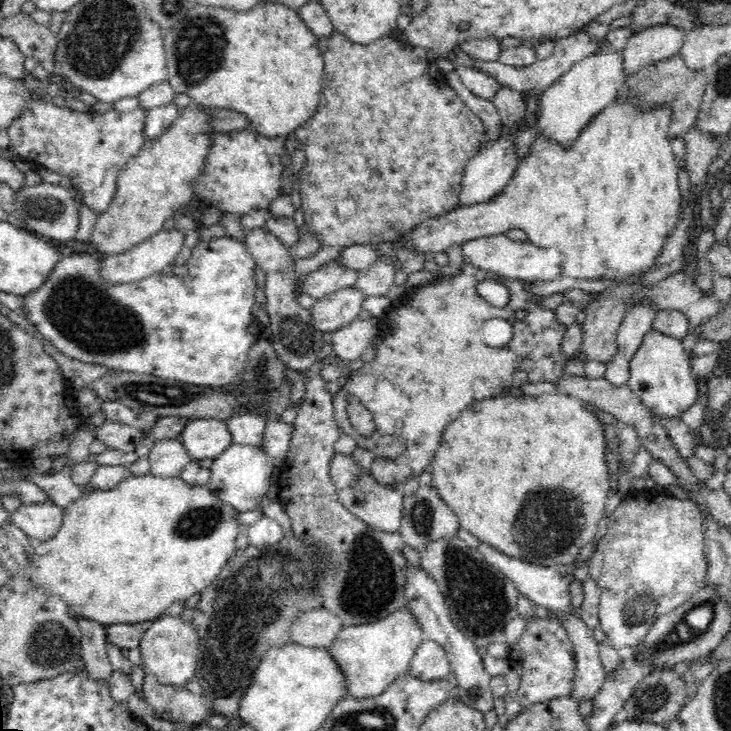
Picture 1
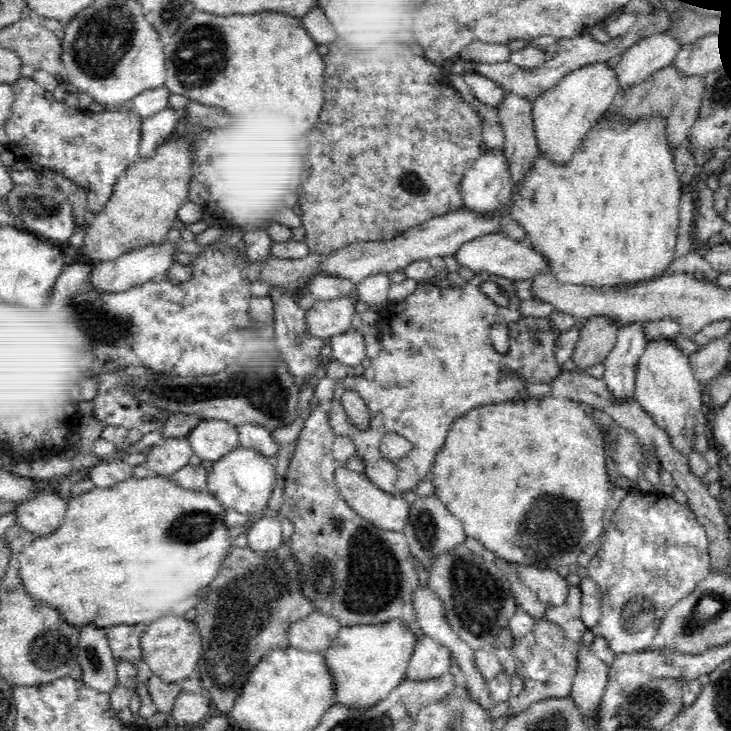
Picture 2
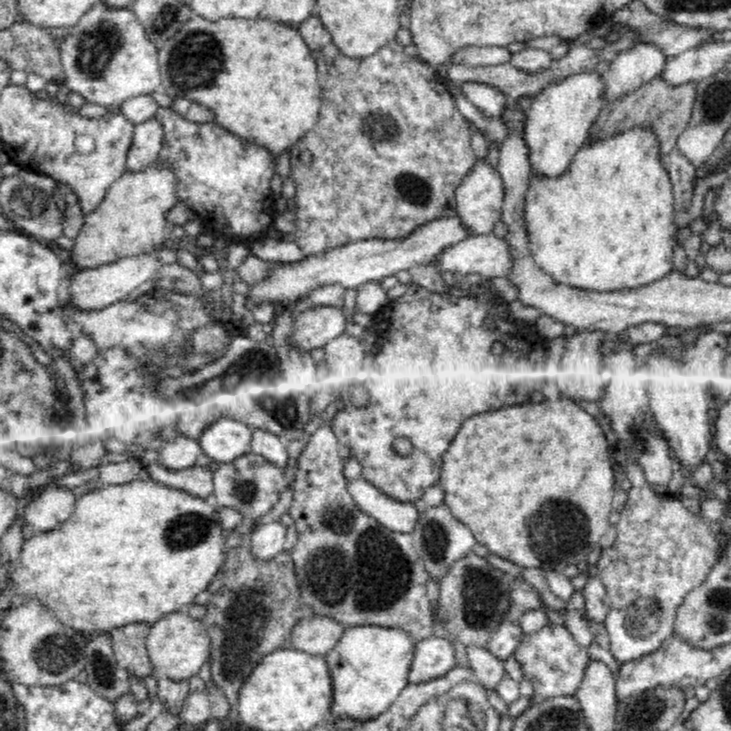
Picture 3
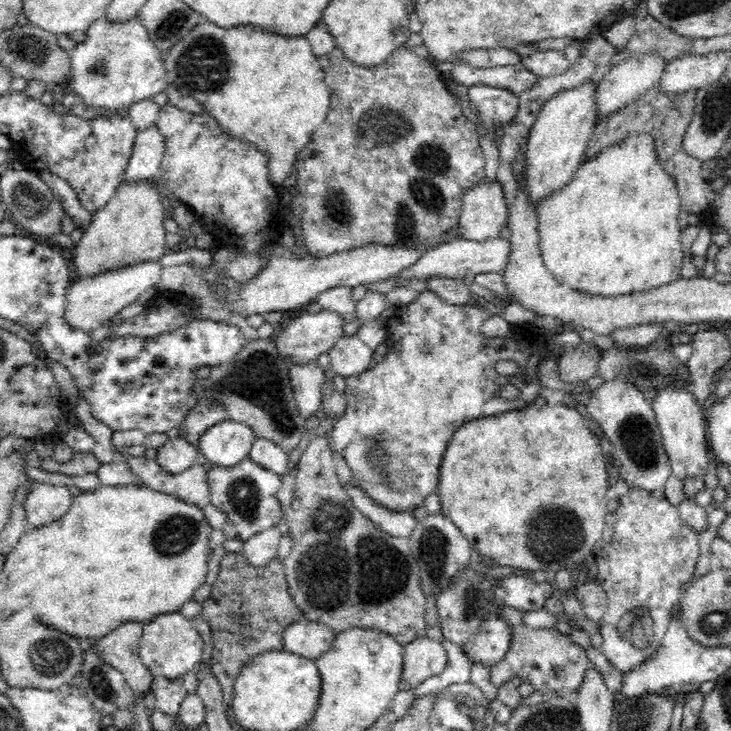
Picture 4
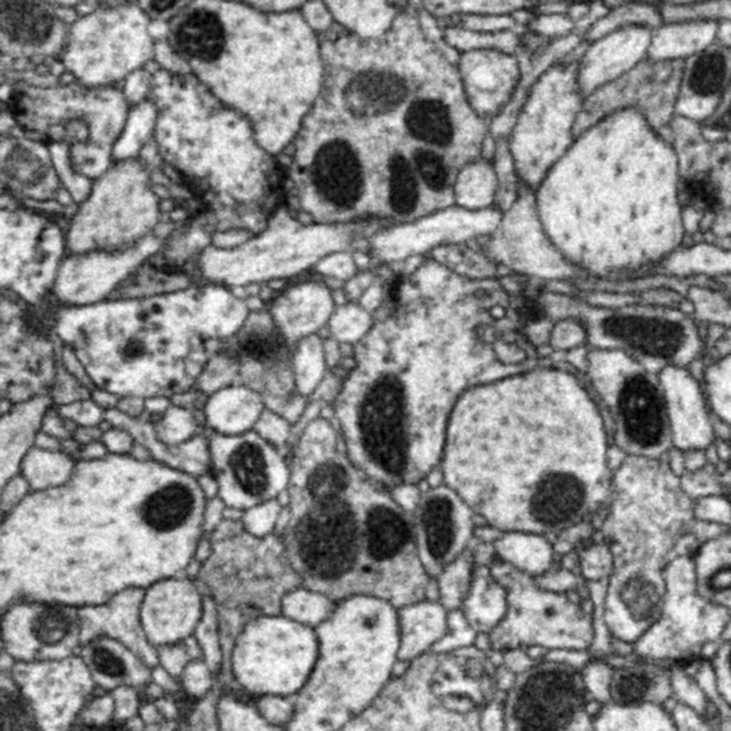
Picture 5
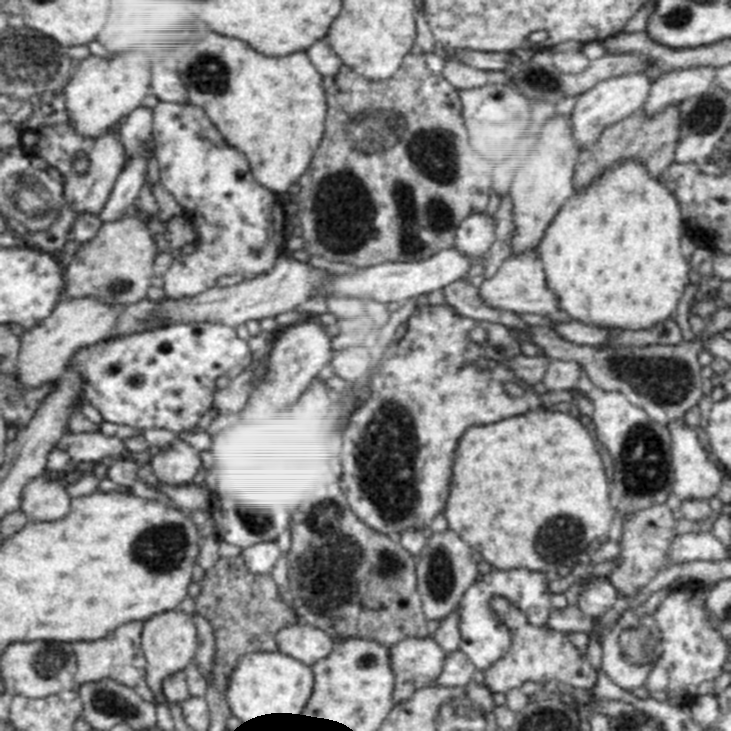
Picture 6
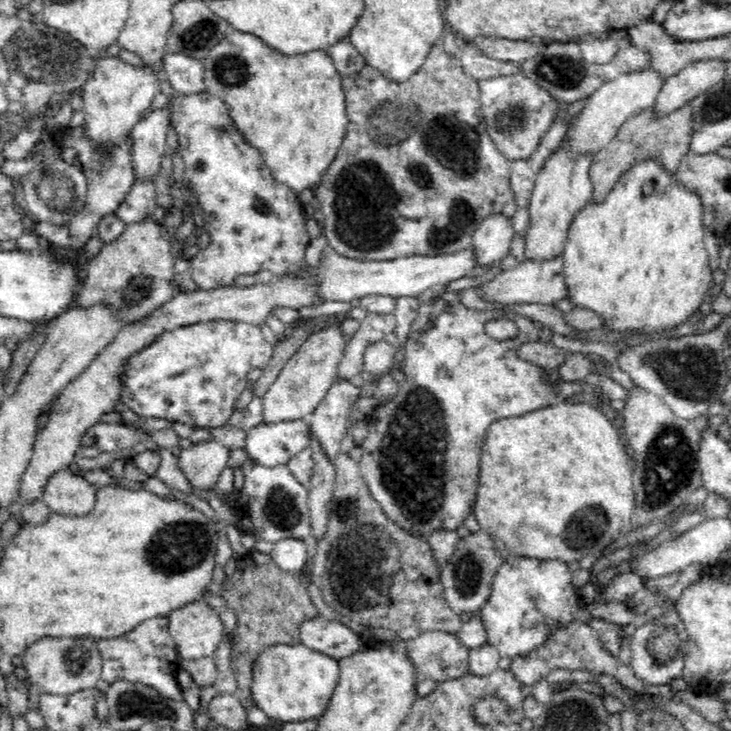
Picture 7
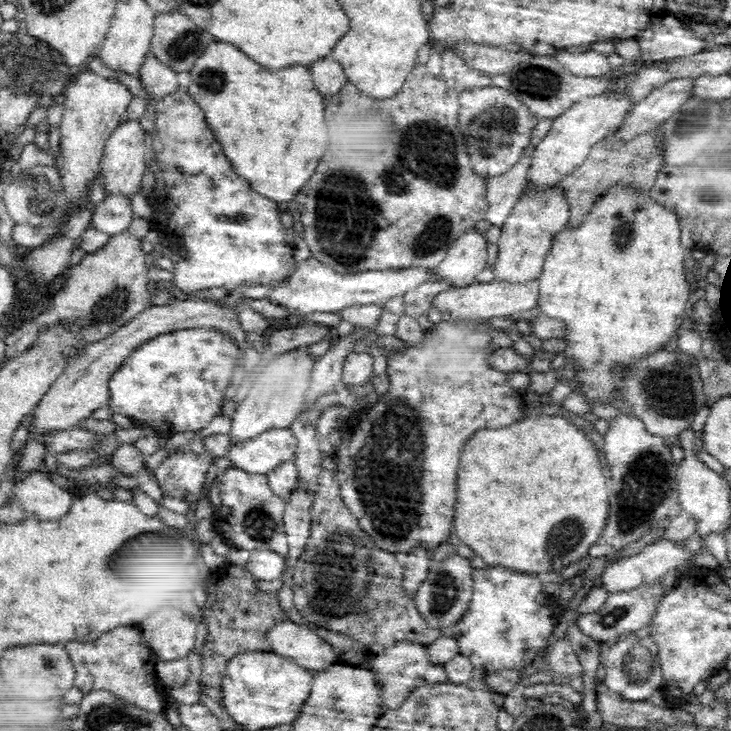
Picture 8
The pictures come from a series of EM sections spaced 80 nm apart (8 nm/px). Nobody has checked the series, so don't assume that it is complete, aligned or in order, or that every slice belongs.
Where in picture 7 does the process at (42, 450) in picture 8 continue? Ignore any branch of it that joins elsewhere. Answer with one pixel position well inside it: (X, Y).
(97, 391)

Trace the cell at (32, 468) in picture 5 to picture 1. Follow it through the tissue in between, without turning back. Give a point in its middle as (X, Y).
(41, 522)

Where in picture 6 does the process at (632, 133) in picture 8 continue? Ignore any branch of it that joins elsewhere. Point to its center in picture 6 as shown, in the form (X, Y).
(672, 86)

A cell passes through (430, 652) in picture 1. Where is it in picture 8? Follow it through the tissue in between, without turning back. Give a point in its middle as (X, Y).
(401, 669)

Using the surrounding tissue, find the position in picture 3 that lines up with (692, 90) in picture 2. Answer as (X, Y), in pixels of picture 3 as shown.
(686, 90)

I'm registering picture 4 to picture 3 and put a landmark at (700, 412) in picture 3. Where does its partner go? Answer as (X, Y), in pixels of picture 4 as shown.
(694, 413)

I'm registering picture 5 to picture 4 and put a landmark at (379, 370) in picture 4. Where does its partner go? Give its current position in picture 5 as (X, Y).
(377, 334)

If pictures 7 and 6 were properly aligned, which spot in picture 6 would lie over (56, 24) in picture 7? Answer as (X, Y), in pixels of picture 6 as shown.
(37, 29)

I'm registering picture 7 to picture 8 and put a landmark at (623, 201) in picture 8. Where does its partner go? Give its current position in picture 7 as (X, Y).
(644, 190)

